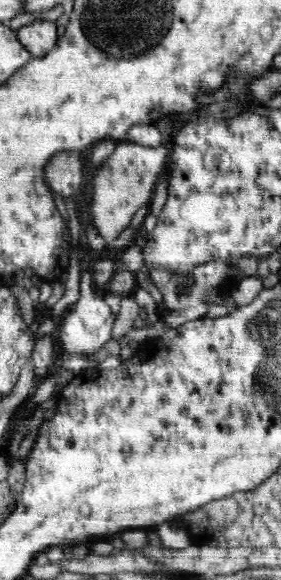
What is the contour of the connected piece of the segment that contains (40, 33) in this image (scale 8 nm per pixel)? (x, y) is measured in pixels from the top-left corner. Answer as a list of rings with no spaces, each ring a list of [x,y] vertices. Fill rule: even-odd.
[[[34,20],[17,31],[18,40],[33,58],[43,57],[57,43],[57,26],[48,20]]]

